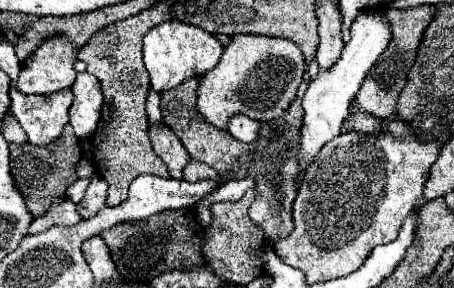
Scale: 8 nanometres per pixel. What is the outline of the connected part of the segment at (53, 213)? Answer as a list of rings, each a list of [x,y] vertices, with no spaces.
[[[65,199],[65,201],[57,203],[57,205],[51,205],[45,215],[37,217],[29,227],[29,233],[41,233],[51,225],[75,225],[79,221],[81,221],[81,215],[77,213],[75,203]]]

